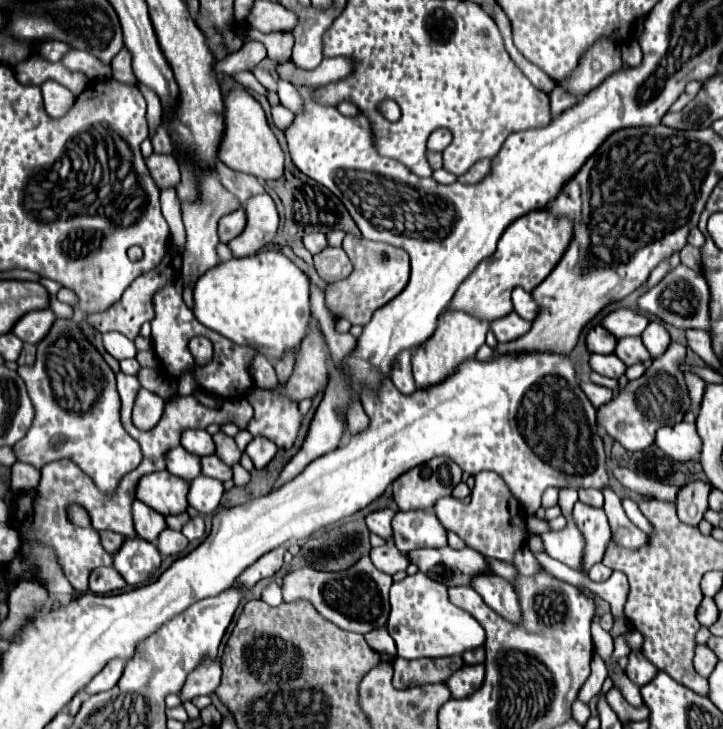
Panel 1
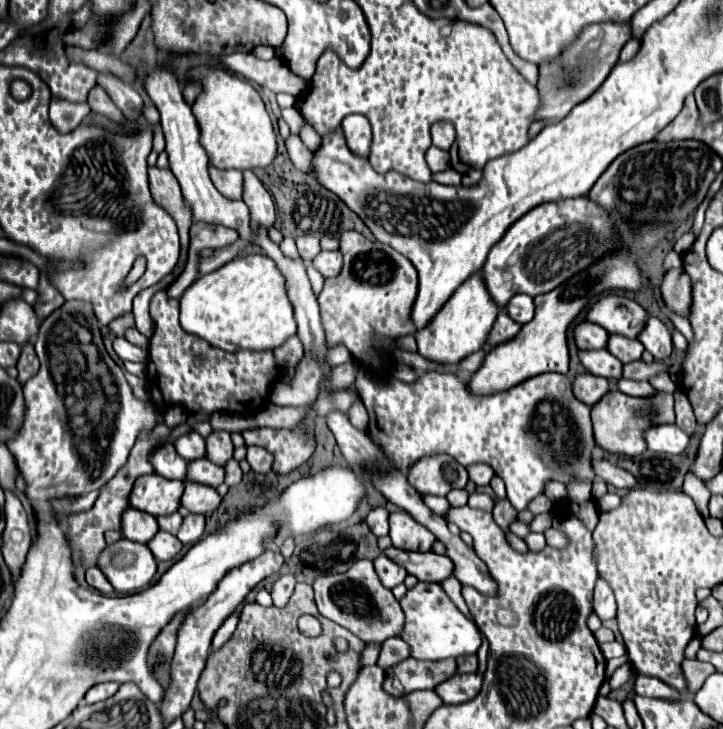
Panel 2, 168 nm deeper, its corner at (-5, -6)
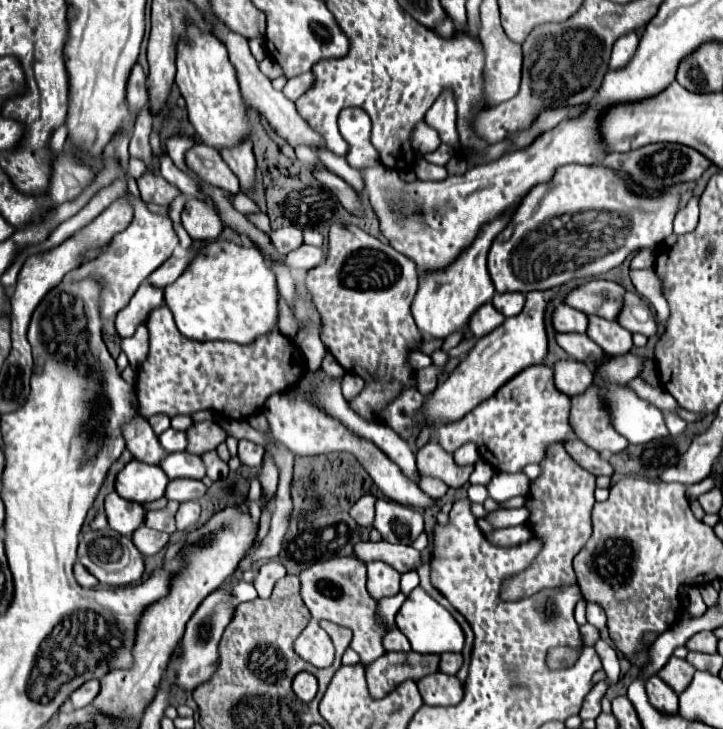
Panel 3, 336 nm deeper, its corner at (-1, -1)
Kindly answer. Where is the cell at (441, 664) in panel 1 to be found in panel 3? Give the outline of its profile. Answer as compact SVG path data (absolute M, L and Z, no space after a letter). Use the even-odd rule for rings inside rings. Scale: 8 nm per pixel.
M415 651L409 653L385 653L381 659L365 665L365 677L369 693L375 699L385 697L397 685L407 679L419 681L423 675L435 673L439 667L439 655L421 655Z

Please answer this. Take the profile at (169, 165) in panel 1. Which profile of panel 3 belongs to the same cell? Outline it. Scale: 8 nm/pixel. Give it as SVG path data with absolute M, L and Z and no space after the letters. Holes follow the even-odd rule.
M145 173L143 177L139 177L137 185L139 185L141 199L145 203L155 203L155 205L163 205L163 207L169 207L169 203L179 193L177 187L167 183L161 175L153 175L153 173Z

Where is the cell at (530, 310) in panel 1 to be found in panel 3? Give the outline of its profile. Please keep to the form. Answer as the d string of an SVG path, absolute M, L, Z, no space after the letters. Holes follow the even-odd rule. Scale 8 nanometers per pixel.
M497 293L491 303L495 305L497 311L501 311L505 317L517 315L523 305L525 305L525 295L523 293Z

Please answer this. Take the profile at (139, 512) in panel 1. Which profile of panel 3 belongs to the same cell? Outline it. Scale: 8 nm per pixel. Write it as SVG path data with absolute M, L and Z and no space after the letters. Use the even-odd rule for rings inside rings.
M115 491L105 497L109 527L121 535L131 535L145 521L145 509L135 501L125 501Z

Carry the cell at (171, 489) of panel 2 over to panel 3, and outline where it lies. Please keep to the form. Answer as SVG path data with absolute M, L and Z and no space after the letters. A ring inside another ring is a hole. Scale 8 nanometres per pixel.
M131 459L117 473L115 491L127 501L145 503L163 497L167 483L169 479L159 465L147 465L137 459Z

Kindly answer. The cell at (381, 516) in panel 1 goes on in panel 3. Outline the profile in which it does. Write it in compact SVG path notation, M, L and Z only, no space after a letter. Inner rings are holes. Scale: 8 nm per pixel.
M363 495L361 499L357 499L353 503L353 507L349 509L349 515L363 527L371 527L373 517L375 517L375 497L373 495Z

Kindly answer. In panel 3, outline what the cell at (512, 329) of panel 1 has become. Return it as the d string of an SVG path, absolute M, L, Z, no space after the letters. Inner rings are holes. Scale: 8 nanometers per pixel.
M485 303L485 307L481 307L477 311L477 315L473 315L473 319L469 319L469 331L479 339L479 337L491 333L503 321L505 321L505 317L491 303Z

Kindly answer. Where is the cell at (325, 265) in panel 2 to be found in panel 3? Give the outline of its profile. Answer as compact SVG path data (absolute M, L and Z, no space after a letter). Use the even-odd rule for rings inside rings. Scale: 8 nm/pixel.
M301 245L301 247L297 247L297 251L291 251L285 257L285 265L291 267L291 269L305 269L305 271L309 271L309 269L317 267L323 259L325 259L325 255L323 255L321 247Z

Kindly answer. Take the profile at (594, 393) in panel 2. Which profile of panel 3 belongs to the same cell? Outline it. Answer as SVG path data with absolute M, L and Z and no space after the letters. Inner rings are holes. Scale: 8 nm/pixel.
M559 361L553 367L553 381L561 393L573 397L583 393L593 383L593 371L581 361Z

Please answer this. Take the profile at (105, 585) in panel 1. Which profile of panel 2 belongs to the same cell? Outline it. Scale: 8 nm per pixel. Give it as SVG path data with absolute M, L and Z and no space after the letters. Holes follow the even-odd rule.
M89 568L87 570L87 584L93 586L95 590L99 590L101 594L115 594L115 588L111 588L111 584L107 582L107 576L99 570L99 568Z

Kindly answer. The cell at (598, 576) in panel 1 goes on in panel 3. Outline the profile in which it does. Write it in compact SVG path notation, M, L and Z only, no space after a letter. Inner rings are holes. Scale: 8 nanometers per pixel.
M587 603L587 623L591 623L593 627L597 627L599 631L605 627L607 617L605 617L603 609L597 603Z

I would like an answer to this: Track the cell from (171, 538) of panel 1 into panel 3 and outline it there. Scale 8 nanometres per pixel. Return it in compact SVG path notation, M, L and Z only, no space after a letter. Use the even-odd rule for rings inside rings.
M143 525L143 527L135 529L135 533L131 535L131 539L133 539L135 547L141 551L141 555L147 557L147 555L159 553L167 545L169 535L161 533L161 531L153 531L153 529L149 529L149 527Z

